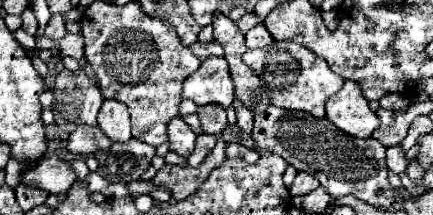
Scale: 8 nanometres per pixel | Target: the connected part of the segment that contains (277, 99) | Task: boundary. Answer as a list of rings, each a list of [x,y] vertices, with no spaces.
[[[274,42],[264,50],[246,50],[242,60],[260,76],[264,86],[268,86],[270,102],[274,106],[310,112],[316,118],[324,118],[326,100],[334,96],[344,84],[344,80],[334,74],[320,56],[292,42]]]

